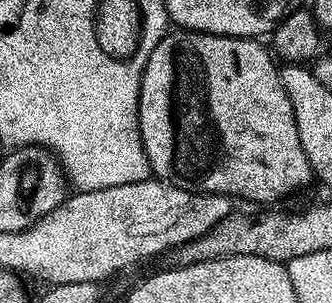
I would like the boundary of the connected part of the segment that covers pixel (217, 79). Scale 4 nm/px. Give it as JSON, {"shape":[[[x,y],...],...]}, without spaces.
{"shape":[[[171,30],[153,46],[141,78],[139,129],[149,166],[158,179],[190,192],[240,196],[255,204],[271,204],[312,183],[309,158],[301,150],[293,106],[285,86],[281,86],[280,69],[272,53],[259,44],[262,43],[258,39],[245,36]]]}

